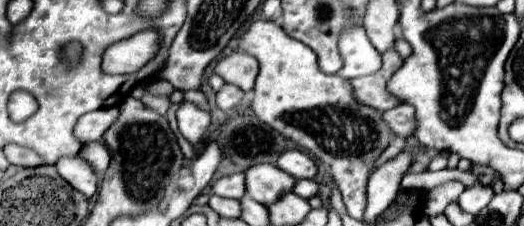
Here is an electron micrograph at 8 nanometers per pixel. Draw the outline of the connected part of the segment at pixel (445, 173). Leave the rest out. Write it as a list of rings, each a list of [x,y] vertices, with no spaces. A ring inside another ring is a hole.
[[[425,170],[425,172],[419,172],[419,174],[405,174],[403,182],[401,182],[401,188],[421,188],[421,190],[431,190],[447,180],[461,180],[465,186],[471,186],[475,184],[475,174],[469,174],[469,172],[461,172],[461,170],[441,170],[441,172],[431,172],[431,170]]]

